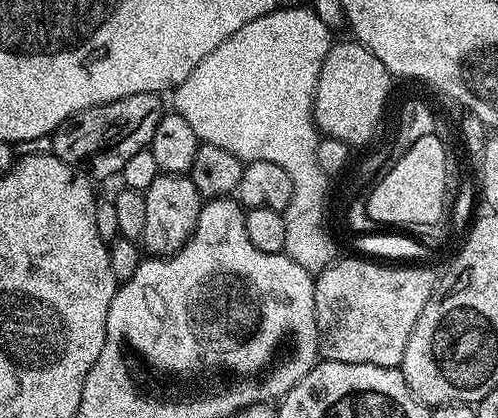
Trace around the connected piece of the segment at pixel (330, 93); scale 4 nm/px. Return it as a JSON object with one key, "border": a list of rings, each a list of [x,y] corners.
{"border":[[[355,39],[347,40],[341,45],[340,42],[333,44],[322,63],[322,71],[316,80],[312,117],[323,136],[342,139],[349,147],[356,147],[366,144],[379,127],[394,78],[365,45]]]}

